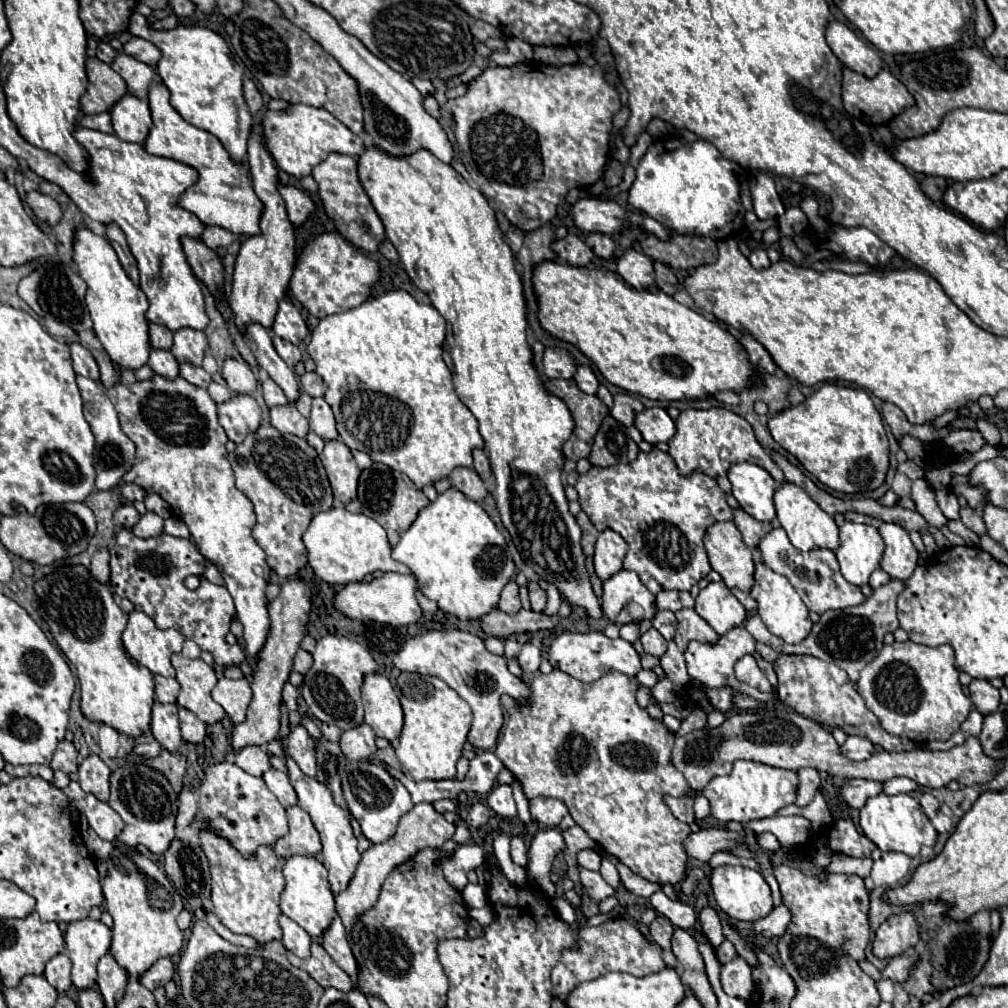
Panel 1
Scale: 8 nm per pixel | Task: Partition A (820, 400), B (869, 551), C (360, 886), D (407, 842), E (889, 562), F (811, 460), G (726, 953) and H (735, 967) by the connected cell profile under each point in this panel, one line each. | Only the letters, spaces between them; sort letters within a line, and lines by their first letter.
A F
B
C D
E
G
H

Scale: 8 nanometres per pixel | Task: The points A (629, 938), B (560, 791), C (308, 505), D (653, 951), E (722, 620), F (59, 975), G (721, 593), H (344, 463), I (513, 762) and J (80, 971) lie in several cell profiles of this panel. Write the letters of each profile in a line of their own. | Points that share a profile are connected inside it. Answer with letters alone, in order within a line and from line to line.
A D
B I
C
E G
F
H
J

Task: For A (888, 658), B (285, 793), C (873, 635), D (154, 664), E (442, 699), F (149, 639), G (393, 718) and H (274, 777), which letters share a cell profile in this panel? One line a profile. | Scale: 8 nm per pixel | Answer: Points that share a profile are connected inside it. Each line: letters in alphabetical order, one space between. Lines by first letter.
A
B H
C
D F
E
G

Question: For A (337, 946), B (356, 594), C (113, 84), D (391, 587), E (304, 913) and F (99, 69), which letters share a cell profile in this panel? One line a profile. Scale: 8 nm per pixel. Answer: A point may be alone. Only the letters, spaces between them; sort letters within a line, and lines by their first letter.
A
B D
C F
E

